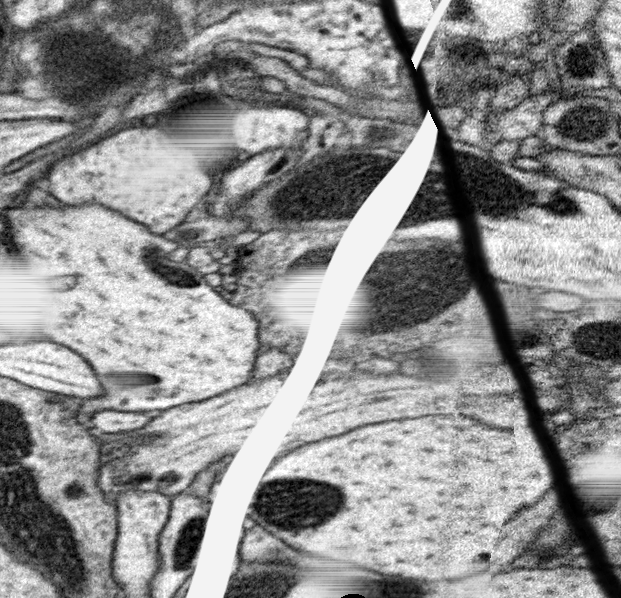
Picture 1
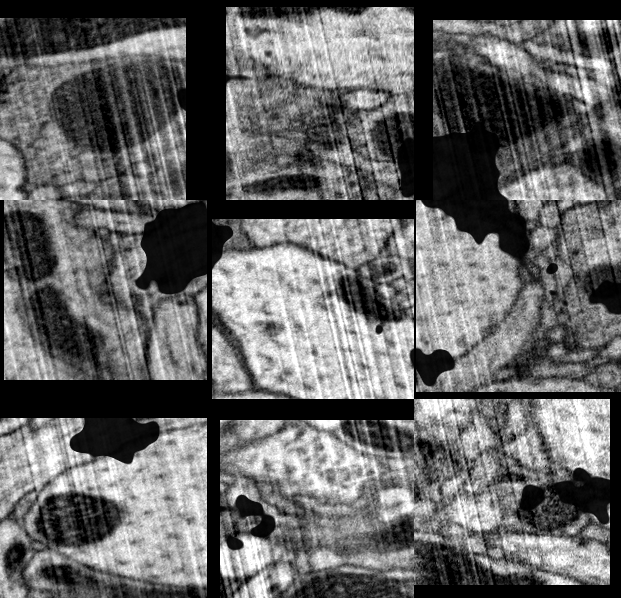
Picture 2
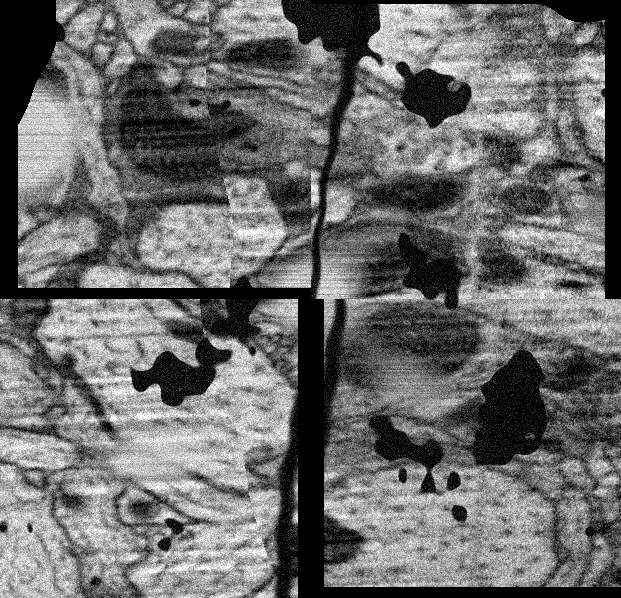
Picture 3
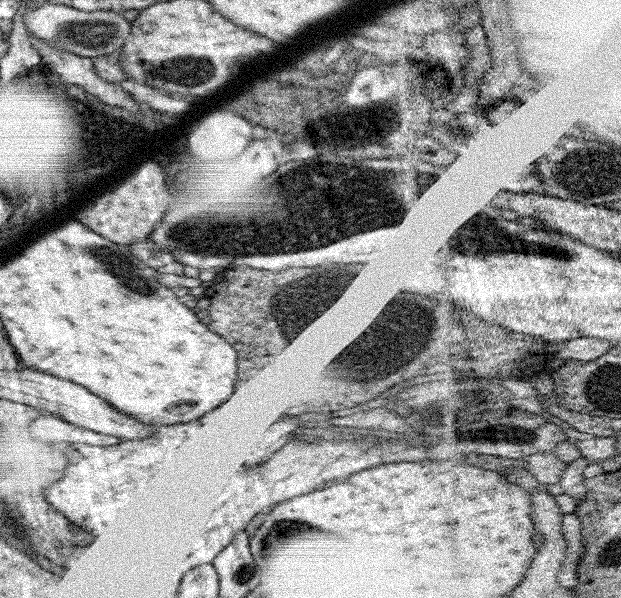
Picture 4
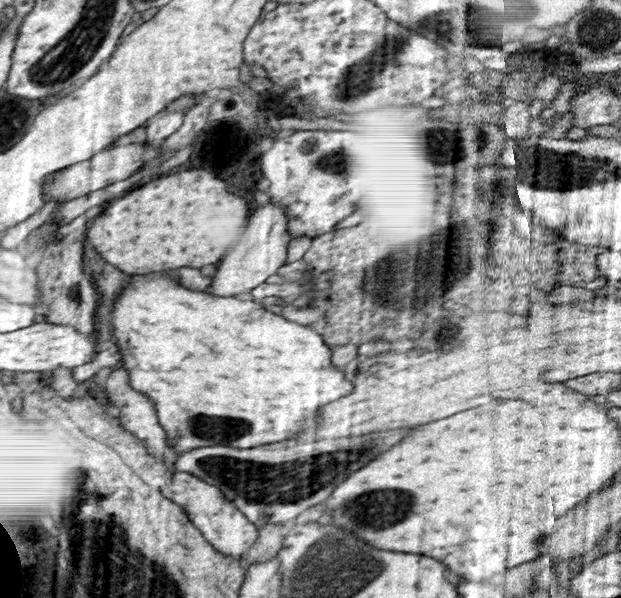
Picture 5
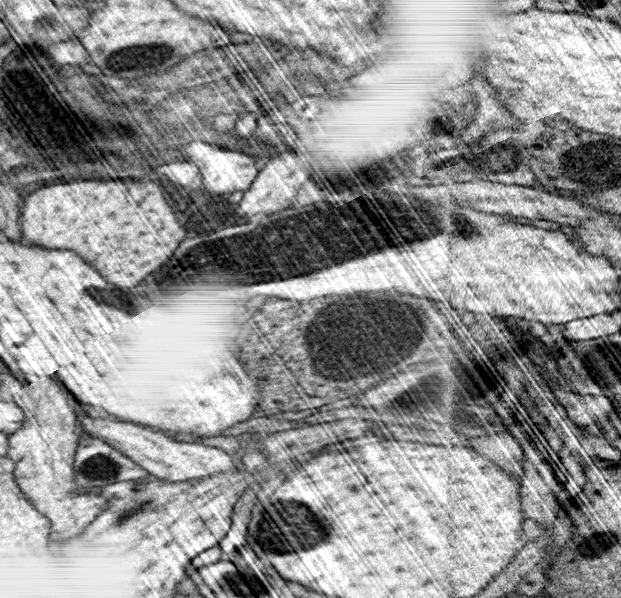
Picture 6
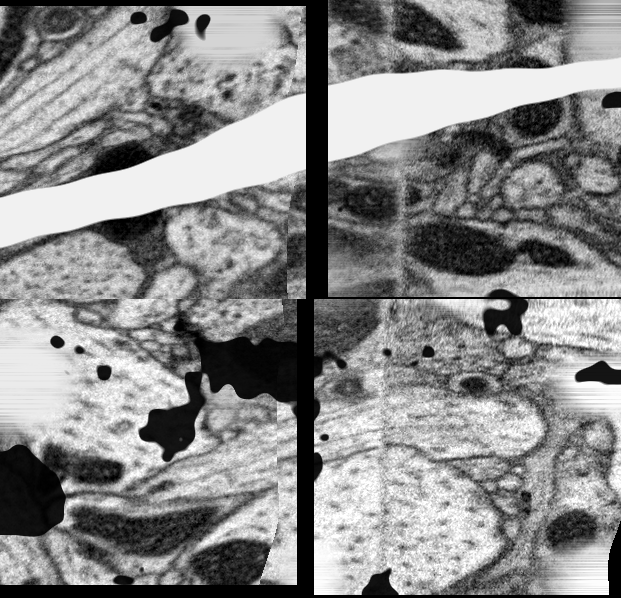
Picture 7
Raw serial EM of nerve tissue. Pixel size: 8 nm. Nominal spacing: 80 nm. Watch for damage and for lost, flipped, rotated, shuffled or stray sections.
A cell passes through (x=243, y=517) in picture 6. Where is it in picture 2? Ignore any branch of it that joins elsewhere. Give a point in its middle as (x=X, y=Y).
(x=10, y=550)

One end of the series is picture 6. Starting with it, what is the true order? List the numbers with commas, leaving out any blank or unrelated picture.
6, 3, 4, 2, 1, 7, 5

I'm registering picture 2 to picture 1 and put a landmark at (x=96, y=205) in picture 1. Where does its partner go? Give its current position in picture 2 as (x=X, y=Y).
(x=293, y=247)

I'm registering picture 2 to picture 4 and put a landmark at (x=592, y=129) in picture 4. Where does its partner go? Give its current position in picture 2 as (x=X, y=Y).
(x=553, y=466)

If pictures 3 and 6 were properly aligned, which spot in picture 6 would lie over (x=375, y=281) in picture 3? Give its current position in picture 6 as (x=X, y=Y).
(x=352, y=249)

